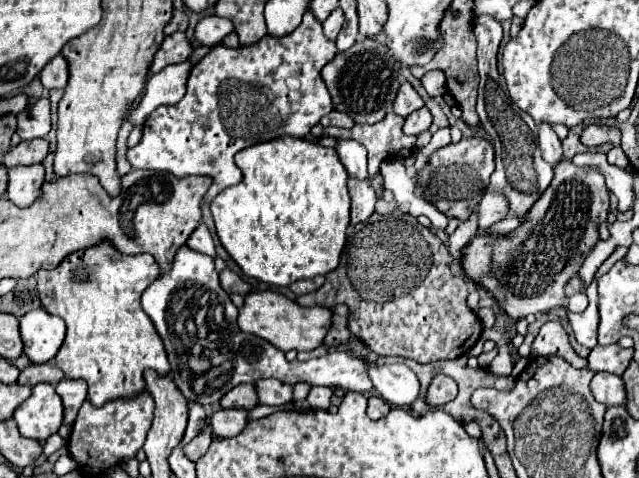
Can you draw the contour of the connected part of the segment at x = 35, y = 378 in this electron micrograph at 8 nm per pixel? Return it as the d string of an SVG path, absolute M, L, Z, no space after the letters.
M29 364L21 374L19 374L19 384L41 384L41 382L49 382L49 384L57 384L59 380L63 380L65 374L51 364Z

